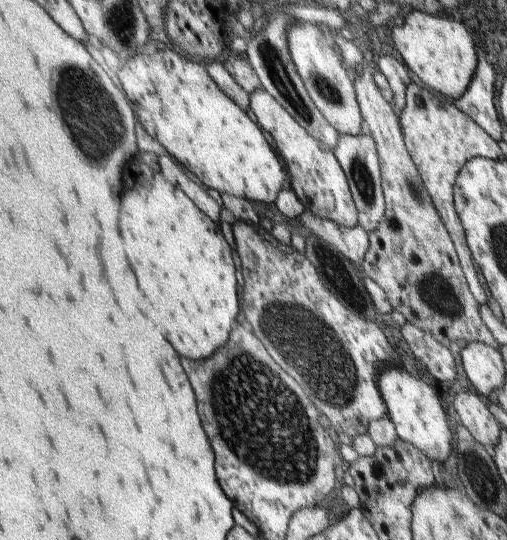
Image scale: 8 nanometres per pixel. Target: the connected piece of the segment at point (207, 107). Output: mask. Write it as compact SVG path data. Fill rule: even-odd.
M175 47L172 50L153 50L151 55L138 54L123 61L120 66L119 84L122 84L122 90L146 126L145 130L150 132L152 138L158 138L165 150L216 196L225 192L252 203L262 202L274 207L278 195L293 186L285 164L272 150L261 125L254 122L245 109L219 87L210 76L207 62L190 58Z

